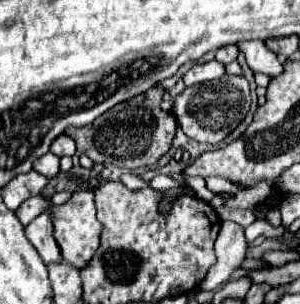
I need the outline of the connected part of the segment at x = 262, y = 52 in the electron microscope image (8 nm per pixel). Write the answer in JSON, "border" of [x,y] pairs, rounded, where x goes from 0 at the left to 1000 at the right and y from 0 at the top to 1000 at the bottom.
{"border":[[[850,128],[850,135],[803,135],[790,148],[803,161],[803,174],[817,181],[823,194],[823,214],[843,227],[843,234],[870,234],[897,253],[917,253],[930,240],[943,240],[943,214],[930,201],[930,188],[890,161],[883,135],[870,128]]]}

